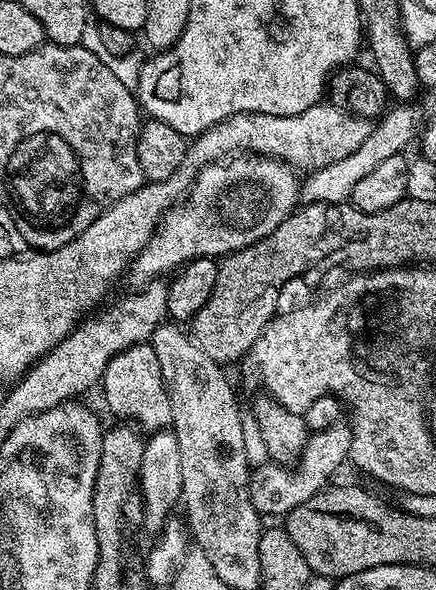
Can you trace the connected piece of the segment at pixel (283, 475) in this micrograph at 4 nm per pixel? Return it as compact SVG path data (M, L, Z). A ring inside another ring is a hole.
M345 419L336 422L328 430L311 432L296 466L283 466L273 462L255 467L250 474L250 501L263 518L278 516L285 518L300 502L308 502L316 493L331 483L330 480L342 468L342 463L350 460L352 430Z

